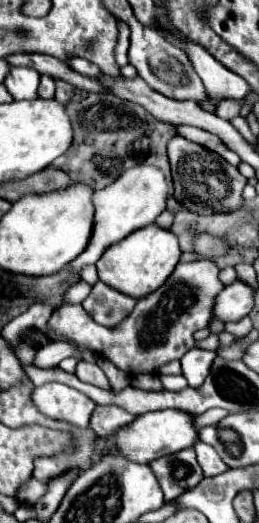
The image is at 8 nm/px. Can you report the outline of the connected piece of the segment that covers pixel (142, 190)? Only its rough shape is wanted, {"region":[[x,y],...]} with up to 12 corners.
{"region":[[136,165],[92,197],[90,243],[80,275],[112,243],[164,211],[162,171]]}

